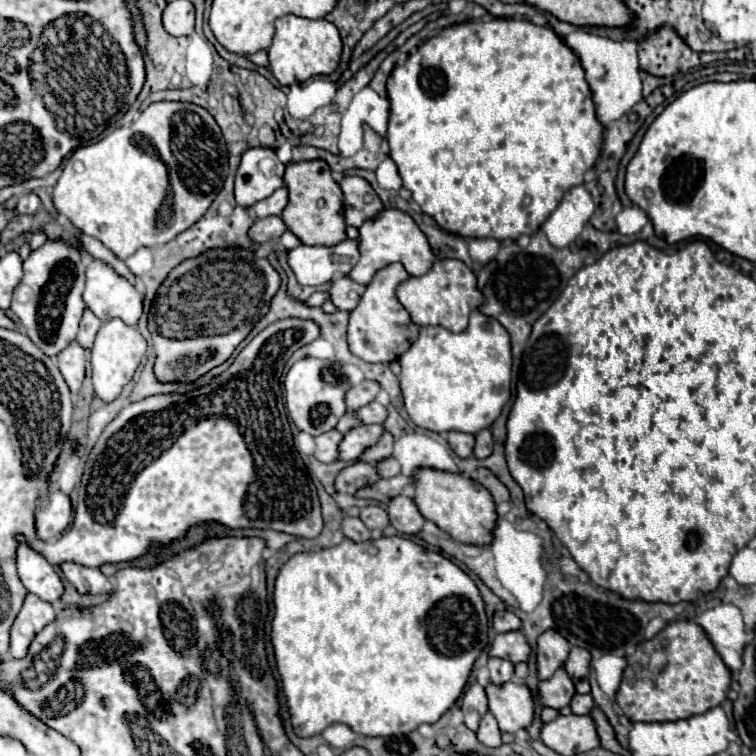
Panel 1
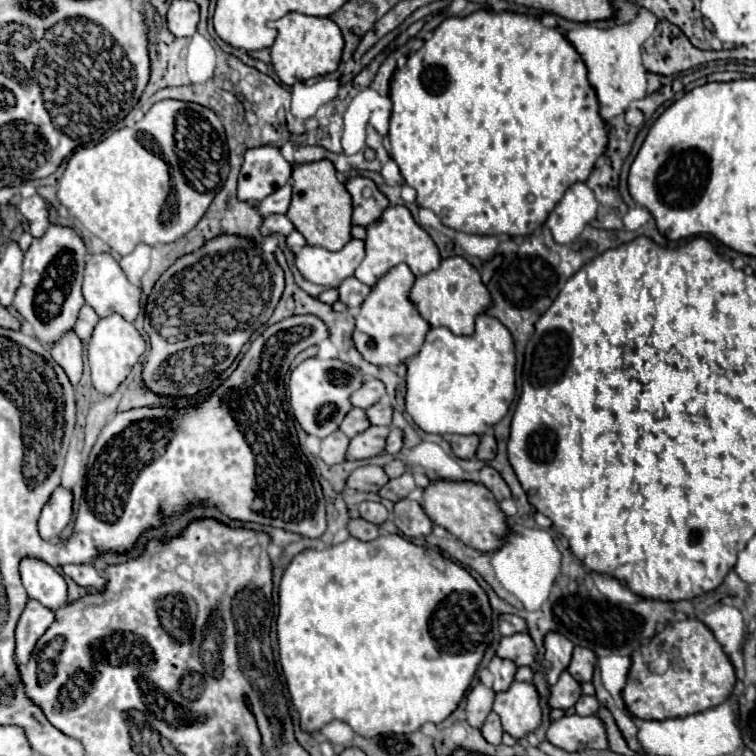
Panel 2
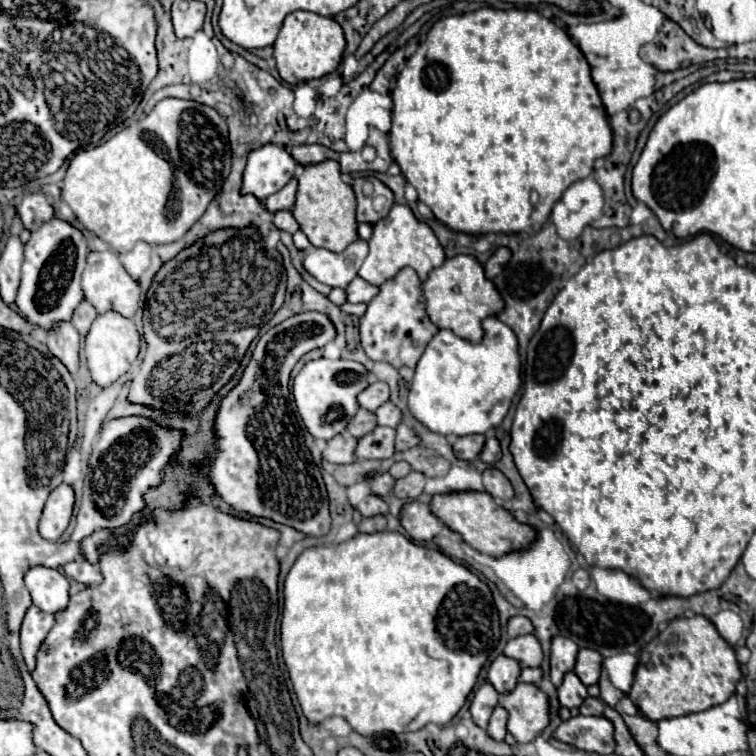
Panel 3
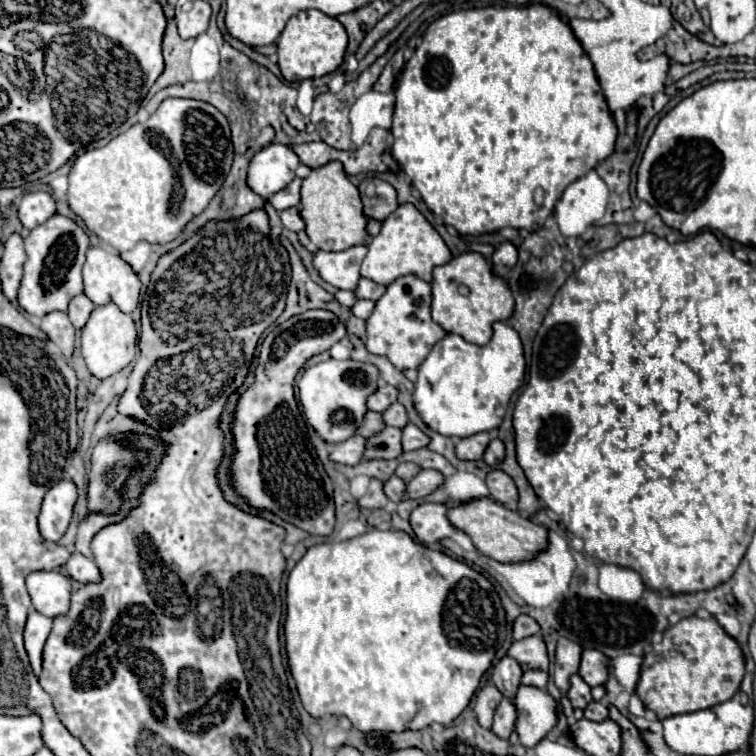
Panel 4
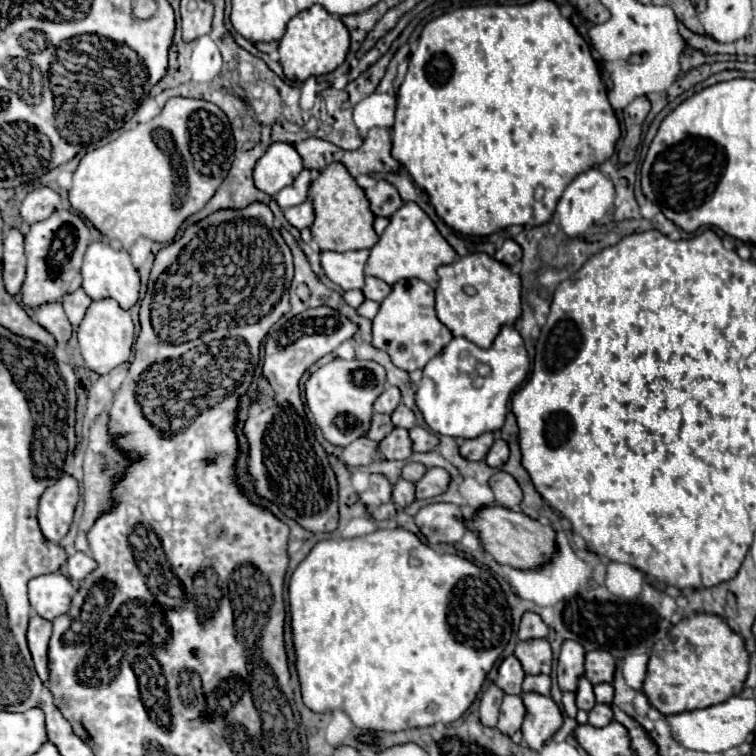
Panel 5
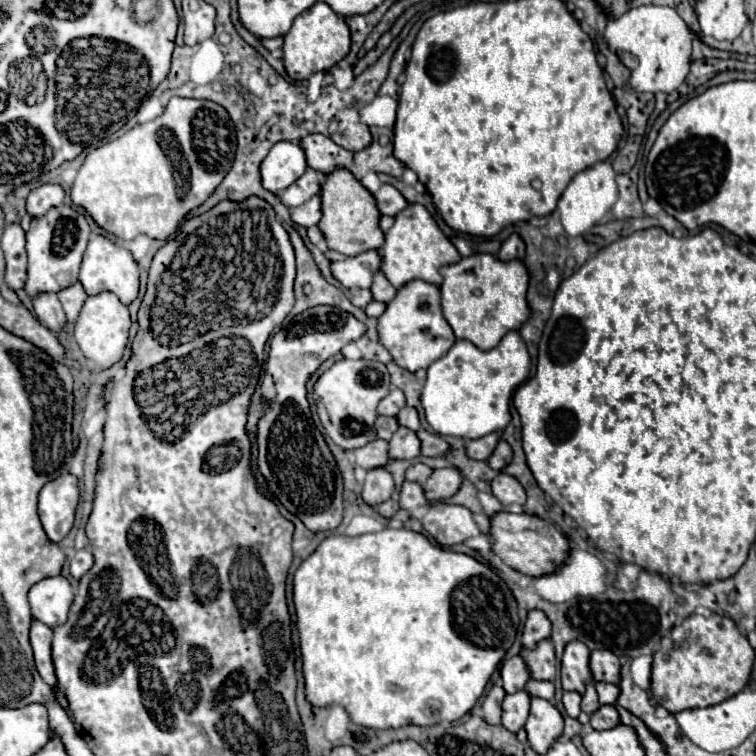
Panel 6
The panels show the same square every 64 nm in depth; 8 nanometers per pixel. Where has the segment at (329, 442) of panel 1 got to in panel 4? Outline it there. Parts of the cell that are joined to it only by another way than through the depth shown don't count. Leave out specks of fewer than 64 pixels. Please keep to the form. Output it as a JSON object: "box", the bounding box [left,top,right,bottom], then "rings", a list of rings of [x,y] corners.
{"box":[330,436,366,466],"rings":[[[352,436],[352,440],[346,440],[344,444],[334,444],[332,446],[330,458],[338,464],[356,466],[358,462],[364,460],[364,450],[366,450],[366,438]]]}

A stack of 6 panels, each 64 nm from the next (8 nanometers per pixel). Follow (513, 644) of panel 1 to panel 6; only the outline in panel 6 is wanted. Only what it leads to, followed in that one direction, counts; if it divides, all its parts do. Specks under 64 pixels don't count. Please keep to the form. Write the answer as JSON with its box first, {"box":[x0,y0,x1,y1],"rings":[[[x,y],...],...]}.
{"box":[522,640,556,682],"rings":[[[540,640],[536,650],[528,650],[522,656],[524,656],[528,670],[530,670],[534,680],[550,680],[550,682],[554,680],[554,676],[556,676],[556,654],[554,654],[554,646],[550,640]]]}

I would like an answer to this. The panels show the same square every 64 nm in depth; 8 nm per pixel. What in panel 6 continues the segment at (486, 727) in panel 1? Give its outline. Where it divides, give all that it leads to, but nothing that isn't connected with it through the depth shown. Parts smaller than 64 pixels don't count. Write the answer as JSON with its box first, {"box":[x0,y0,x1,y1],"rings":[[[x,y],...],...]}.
{"box":[502,690,530,732],"rings":[[[520,690],[514,694],[506,694],[504,704],[502,704],[502,724],[510,732],[518,732],[530,714],[530,694]]]}

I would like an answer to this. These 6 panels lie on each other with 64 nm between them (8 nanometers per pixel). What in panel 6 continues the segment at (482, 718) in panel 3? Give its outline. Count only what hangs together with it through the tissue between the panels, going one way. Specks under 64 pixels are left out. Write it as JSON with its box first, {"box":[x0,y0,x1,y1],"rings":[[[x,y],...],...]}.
{"box":[482,684,506,724],"rings":[[[494,684],[490,688],[490,692],[486,694],[484,702],[482,702],[482,710],[484,710],[484,720],[488,720],[488,724],[500,724],[500,716],[502,716],[502,700],[504,700],[506,692],[502,686]]]}

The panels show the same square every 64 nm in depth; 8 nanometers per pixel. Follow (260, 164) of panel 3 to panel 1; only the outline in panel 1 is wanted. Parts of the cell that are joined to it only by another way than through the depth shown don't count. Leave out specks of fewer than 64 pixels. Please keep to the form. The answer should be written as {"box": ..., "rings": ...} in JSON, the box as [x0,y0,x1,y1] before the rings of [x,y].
{"box":[236,148,286,208],"rings":[[[272,148],[246,150],[236,172],[236,202],[250,208],[252,204],[268,198],[276,188],[284,186],[284,170],[286,164],[278,160]]]}

